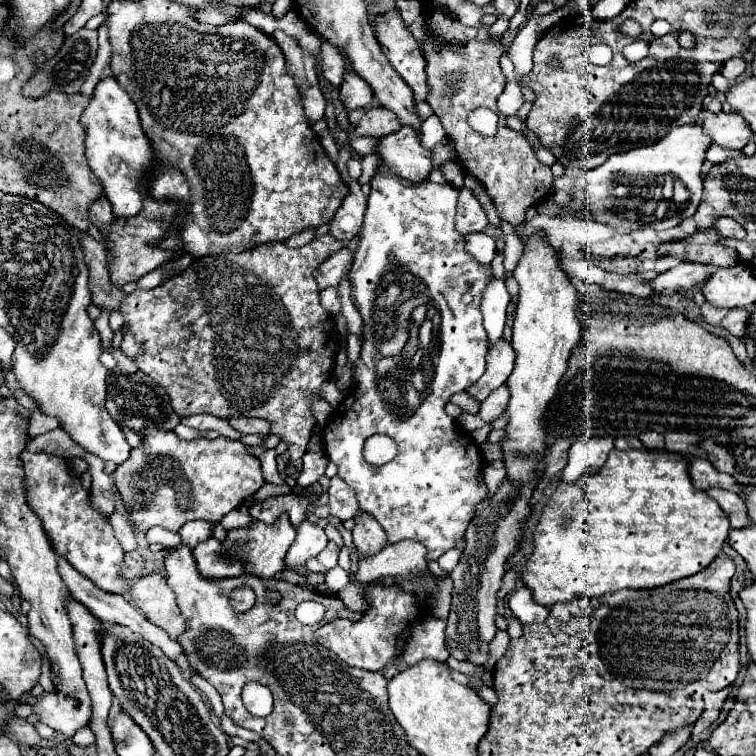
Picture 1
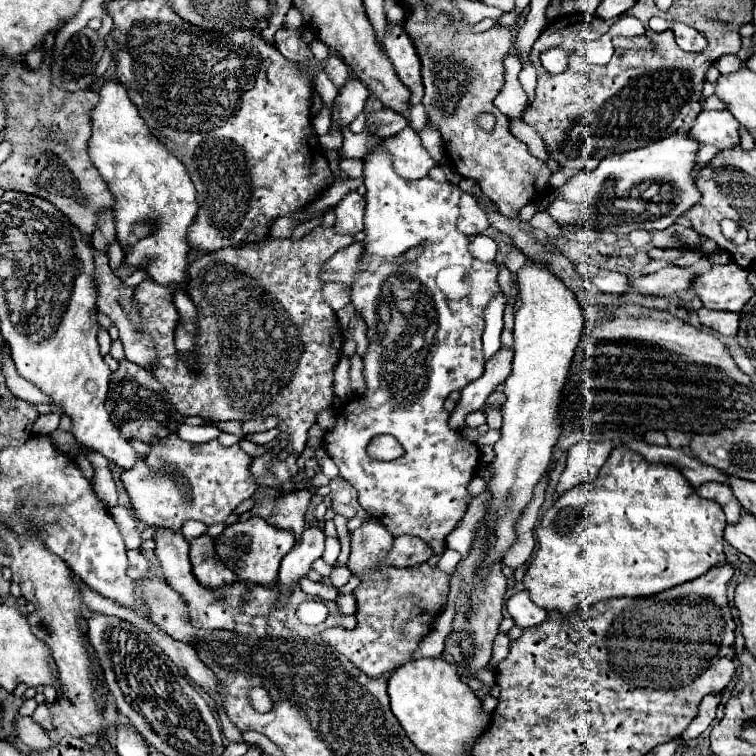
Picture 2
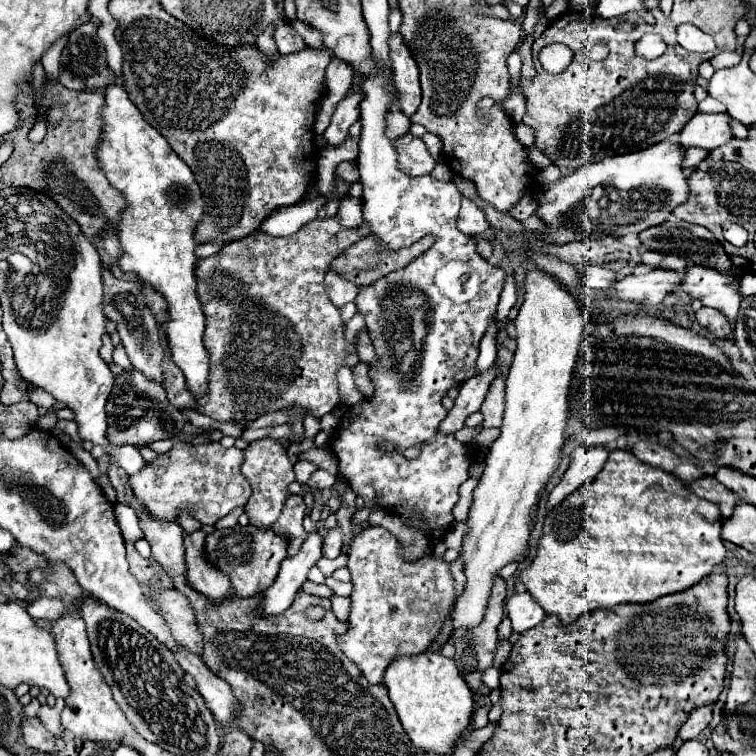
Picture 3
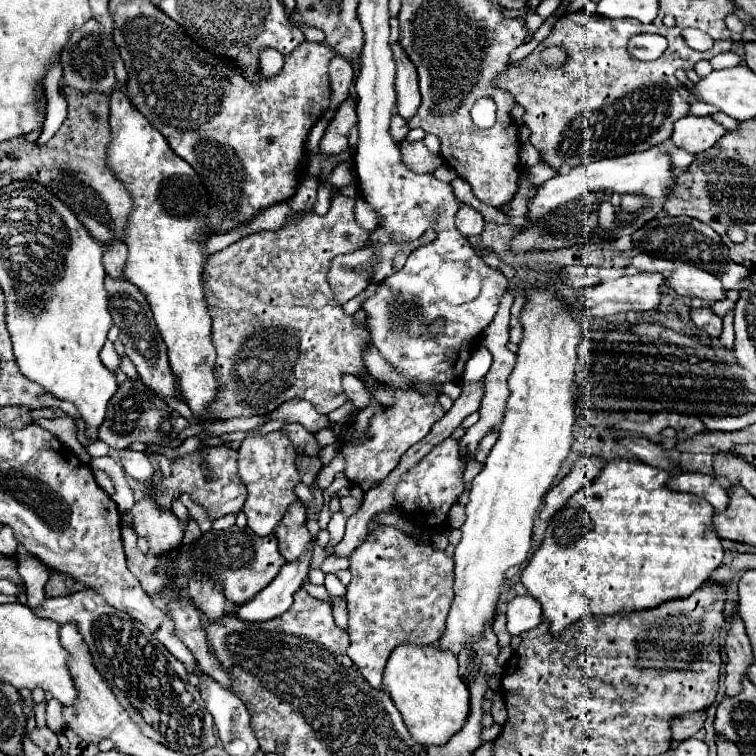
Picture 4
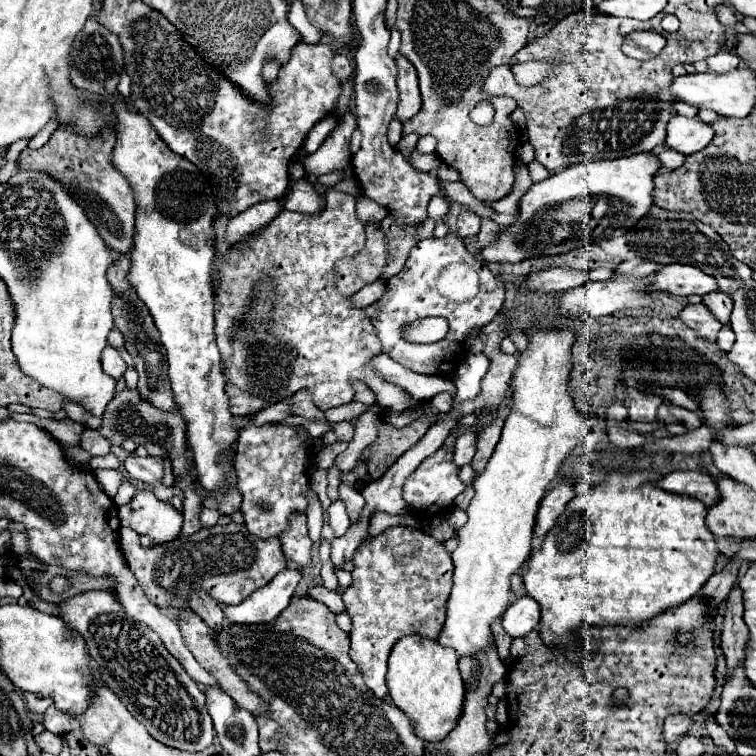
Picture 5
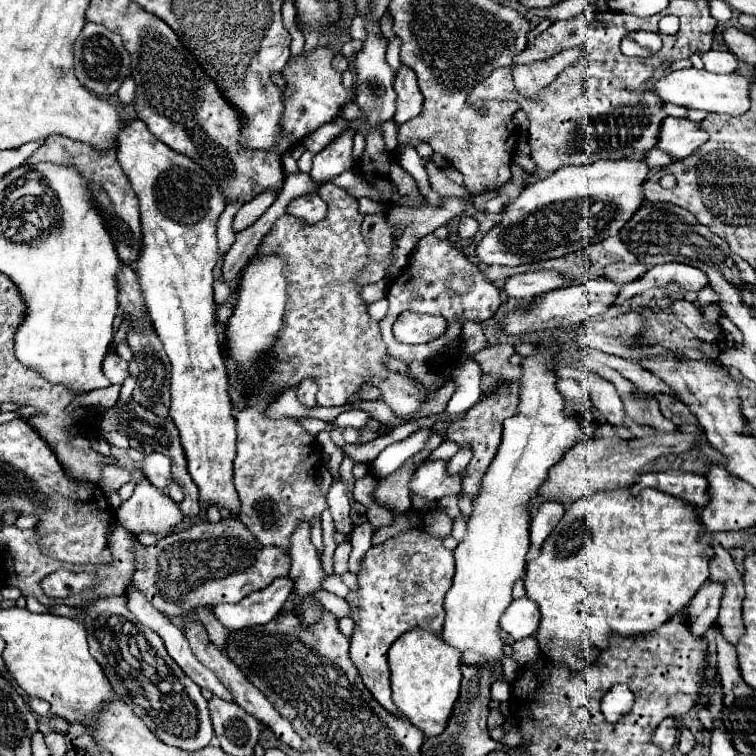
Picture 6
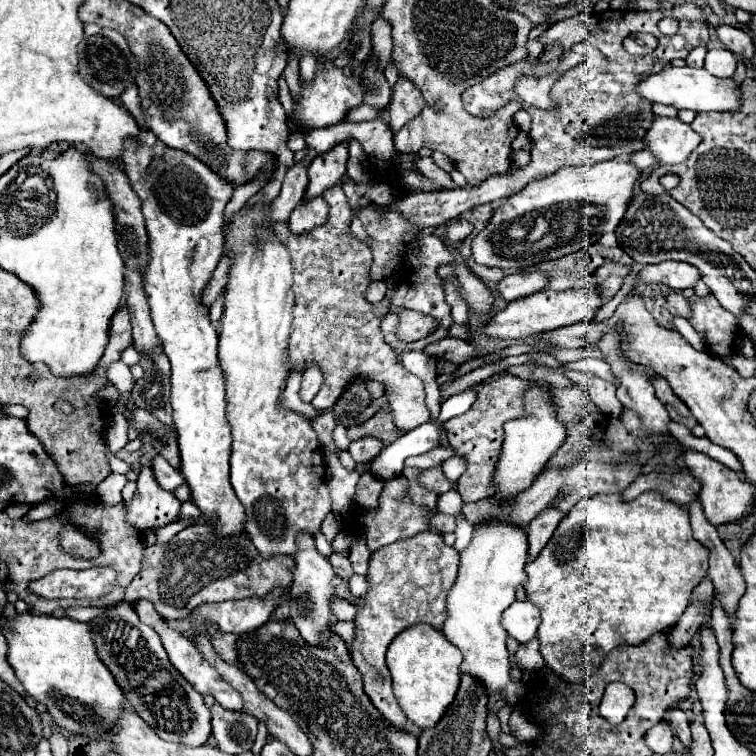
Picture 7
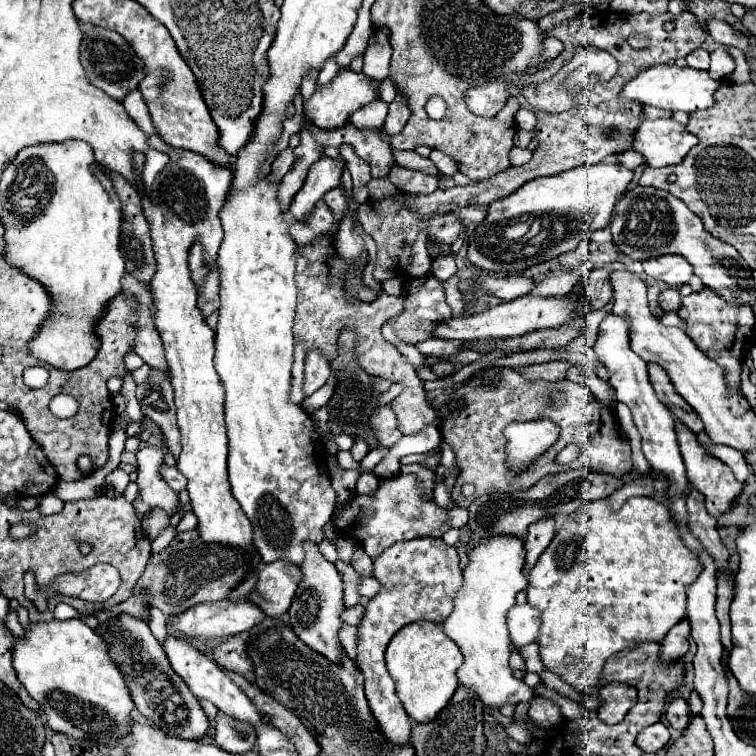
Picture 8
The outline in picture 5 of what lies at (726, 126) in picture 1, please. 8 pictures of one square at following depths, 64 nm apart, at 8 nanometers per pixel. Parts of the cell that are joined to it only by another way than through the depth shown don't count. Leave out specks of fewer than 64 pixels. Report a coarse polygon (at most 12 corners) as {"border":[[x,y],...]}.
{"border":[[672,116],[668,146],[686,156],[710,144],[712,126]]}

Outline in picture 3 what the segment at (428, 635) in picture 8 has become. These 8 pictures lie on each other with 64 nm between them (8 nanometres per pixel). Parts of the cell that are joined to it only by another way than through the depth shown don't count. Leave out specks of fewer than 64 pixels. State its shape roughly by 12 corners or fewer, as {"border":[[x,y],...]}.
{"border":[[440,652],[394,660],[384,684],[404,732],[450,754],[472,690]]}

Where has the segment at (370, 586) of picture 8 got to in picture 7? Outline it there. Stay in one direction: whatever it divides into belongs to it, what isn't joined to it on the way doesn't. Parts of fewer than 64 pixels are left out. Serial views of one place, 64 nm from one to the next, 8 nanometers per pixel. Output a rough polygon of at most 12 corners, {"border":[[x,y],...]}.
{"border":[[354,574],[348,580],[352,596],[364,596],[368,582]]}

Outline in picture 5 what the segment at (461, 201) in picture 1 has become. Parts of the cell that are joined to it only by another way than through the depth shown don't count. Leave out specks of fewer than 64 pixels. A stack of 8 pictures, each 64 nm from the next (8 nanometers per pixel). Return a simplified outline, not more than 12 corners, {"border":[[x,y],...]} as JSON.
{"border":[[464,210],[458,216],[462,238],[480,232],[480,216]]}

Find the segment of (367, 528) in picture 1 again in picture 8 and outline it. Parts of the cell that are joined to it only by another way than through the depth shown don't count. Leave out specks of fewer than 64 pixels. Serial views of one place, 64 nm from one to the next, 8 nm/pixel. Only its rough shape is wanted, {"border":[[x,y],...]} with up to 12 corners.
{"border":[[442,538],[392,544],[358,624],[356,664],[392,744],[410,740],[384,650],[406,624],[442,624],[462,586]]}

